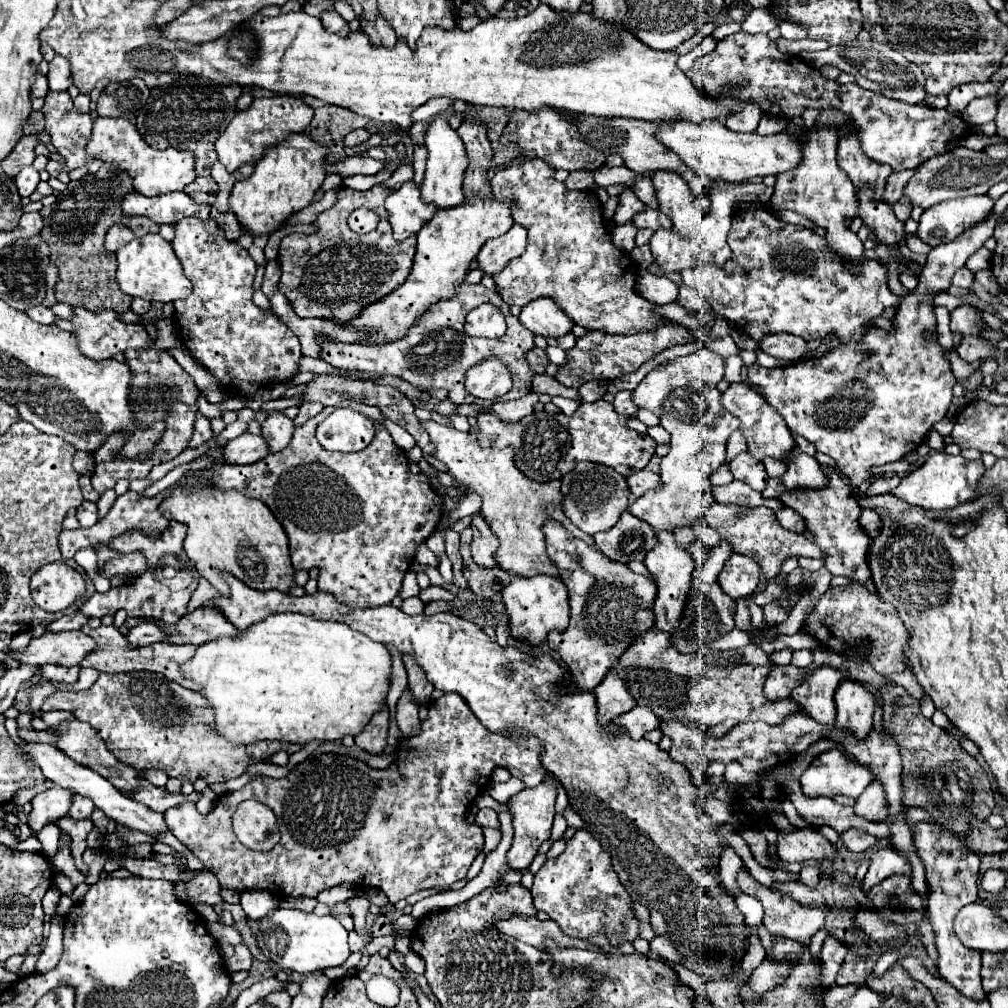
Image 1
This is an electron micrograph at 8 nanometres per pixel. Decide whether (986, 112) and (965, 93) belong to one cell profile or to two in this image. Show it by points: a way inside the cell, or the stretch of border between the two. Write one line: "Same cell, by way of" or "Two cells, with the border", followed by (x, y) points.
Two cells, with the border (961, 114), (972, 100), (996, 93)

